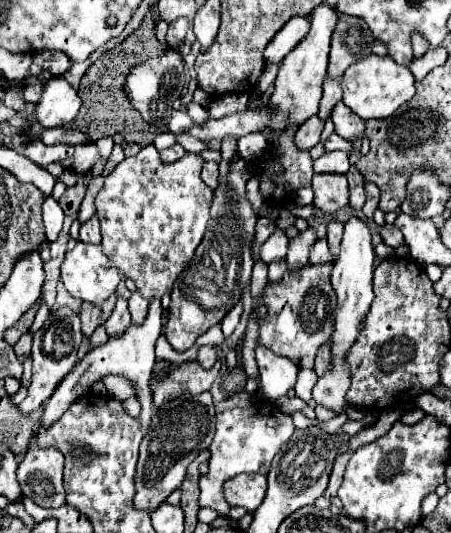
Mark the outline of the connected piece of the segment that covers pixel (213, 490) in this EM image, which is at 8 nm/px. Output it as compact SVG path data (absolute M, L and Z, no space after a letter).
M260 405L246 409L230 409L218 413L216 417L216 435L210 445L210 473L200 477L200 507L212 507L220 515L230 513L230 505L222 495L222 483L240 473L262 473L266 475L274 455L296 431L292 419L268 419L262 415Z

